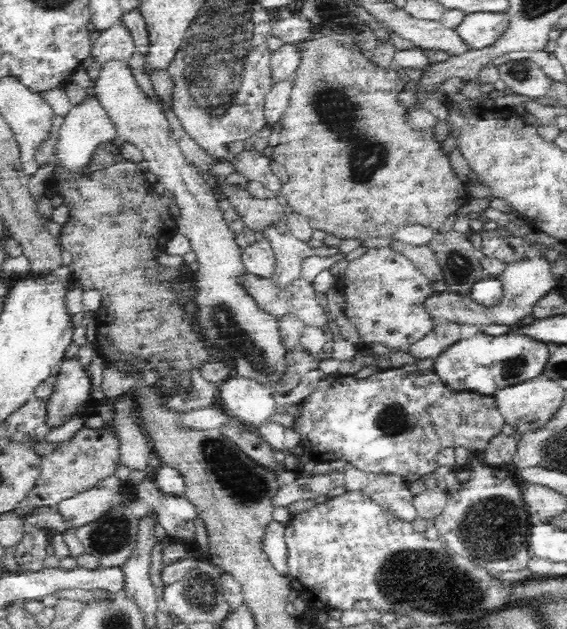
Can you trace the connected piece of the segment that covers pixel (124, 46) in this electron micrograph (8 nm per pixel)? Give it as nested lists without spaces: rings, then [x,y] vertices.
[[[120,20],[107,30],[101,31],[99,39],[92,41],[91,55],[94,62],[107,63],[108,60],[127,60],[137,52],[135,41],[125,23]]]

